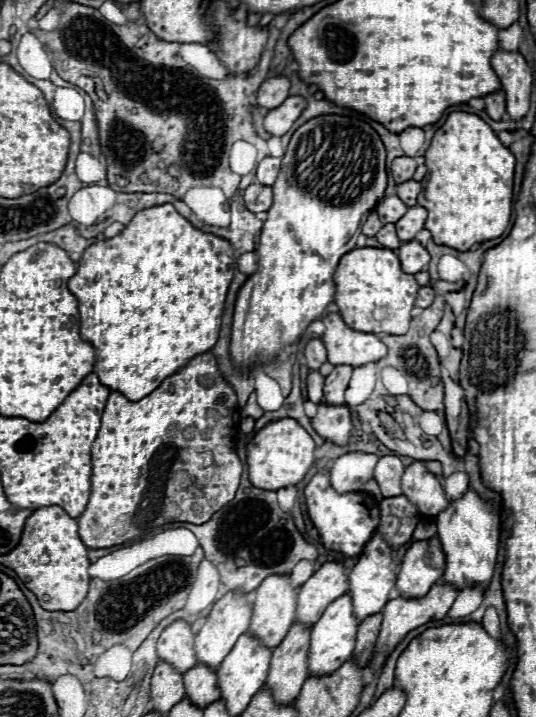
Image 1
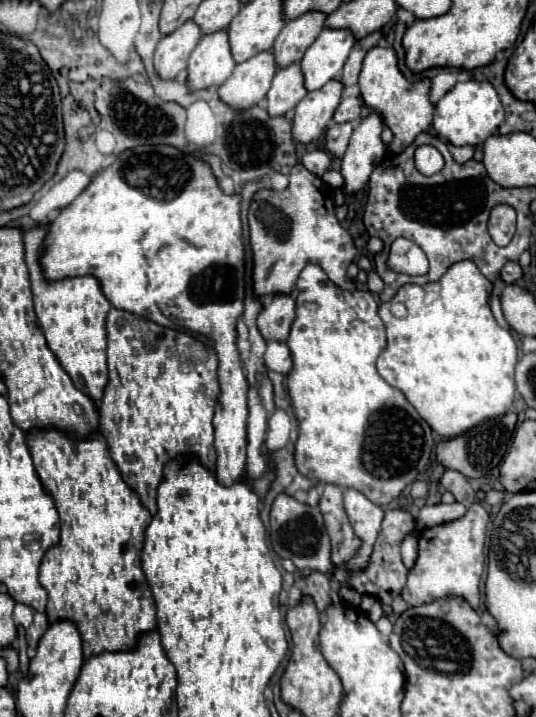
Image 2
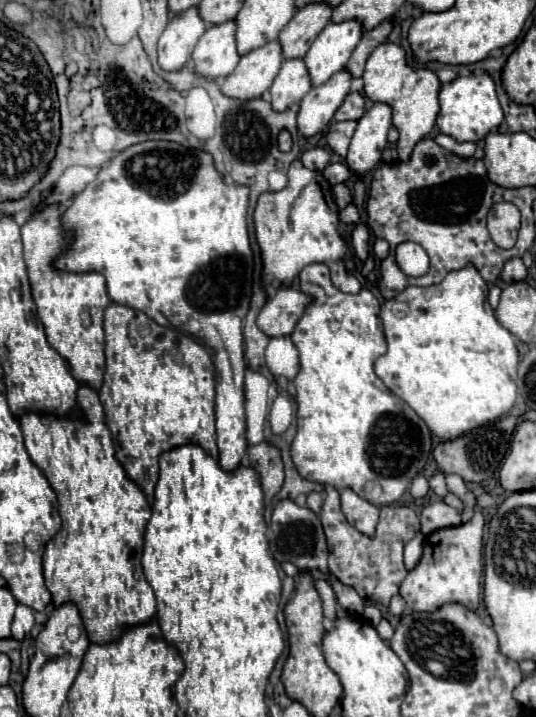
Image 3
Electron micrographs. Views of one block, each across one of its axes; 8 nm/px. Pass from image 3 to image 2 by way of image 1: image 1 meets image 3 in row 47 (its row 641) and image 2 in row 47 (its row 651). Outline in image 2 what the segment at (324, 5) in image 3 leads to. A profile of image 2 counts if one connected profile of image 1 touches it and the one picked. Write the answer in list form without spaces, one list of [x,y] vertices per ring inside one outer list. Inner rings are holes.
[[[306,12],[294,20],[288,20],[274,42],[274,54],[278,66],[300,62],[308,46],[318,38],[324,28],[324,12]]]

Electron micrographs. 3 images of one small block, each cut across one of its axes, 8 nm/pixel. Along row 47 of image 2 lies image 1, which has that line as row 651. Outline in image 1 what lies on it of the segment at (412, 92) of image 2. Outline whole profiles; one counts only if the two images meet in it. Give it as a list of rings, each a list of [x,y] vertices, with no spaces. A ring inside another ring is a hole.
[[[434,584],[434,586],[428,590],[428,594],[422,596],[422,598],[402,598],[402,596],[400,596],[400,598],[390,600],[390,602],[384,606],[384,618],[382,618],[382,628],[380,628],[378,644],[376,644],[376,654],[382,652],[384,646],[386,646],[388,650],[394,650],[410,630],[414,630],[414,628],[418,628],[418,626],[422,626],[422,624],[426,624],[426,622],[430,622],[430,620],[440,620],[440,618],[444,618],[446,612],[450,610],[450,606],[454,604],[456,596],[458,596],[456,588],[448,588],[448,584]]]

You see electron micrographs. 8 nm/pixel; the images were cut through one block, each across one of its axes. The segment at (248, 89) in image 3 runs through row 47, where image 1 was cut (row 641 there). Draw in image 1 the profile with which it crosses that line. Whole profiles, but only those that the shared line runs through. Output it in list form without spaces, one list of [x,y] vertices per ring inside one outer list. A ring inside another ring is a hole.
[[[272,574],[256,588],[254,612],[248,632],[264,646],[274,648],[288,634],[296,618],[298,588],[290,584],[290,574]]]

